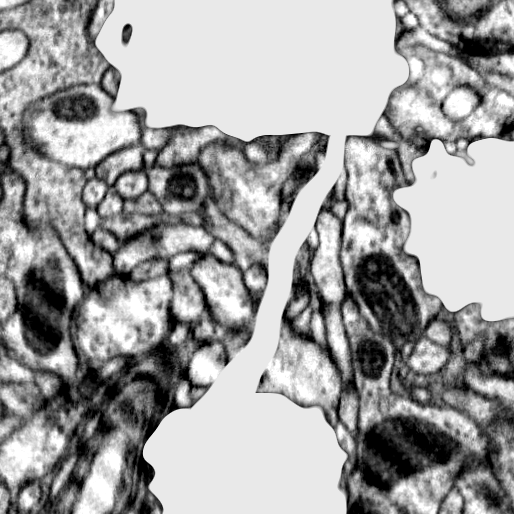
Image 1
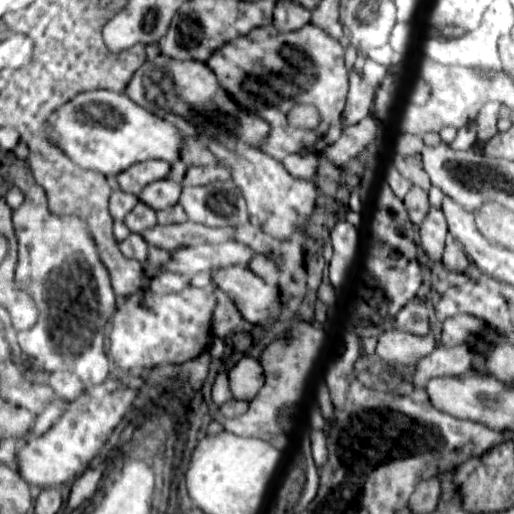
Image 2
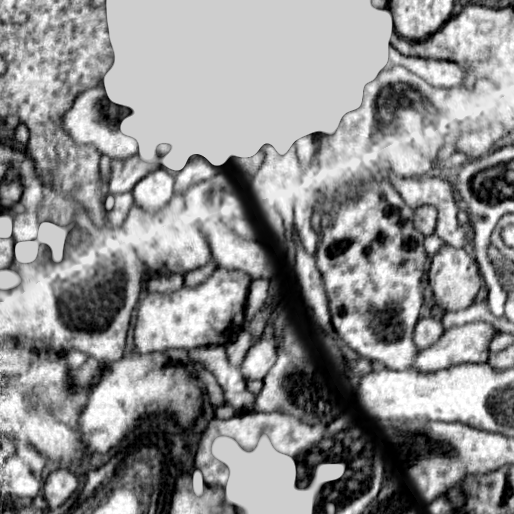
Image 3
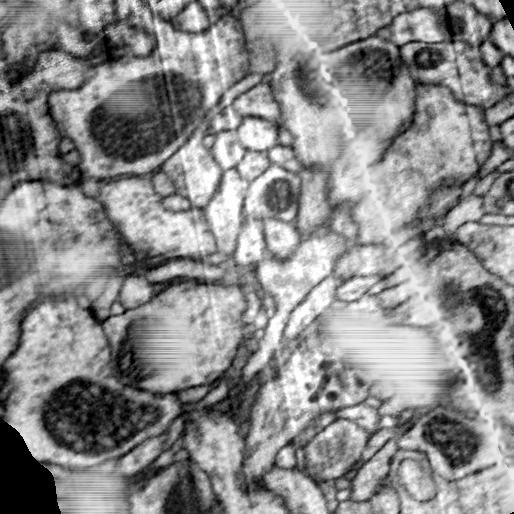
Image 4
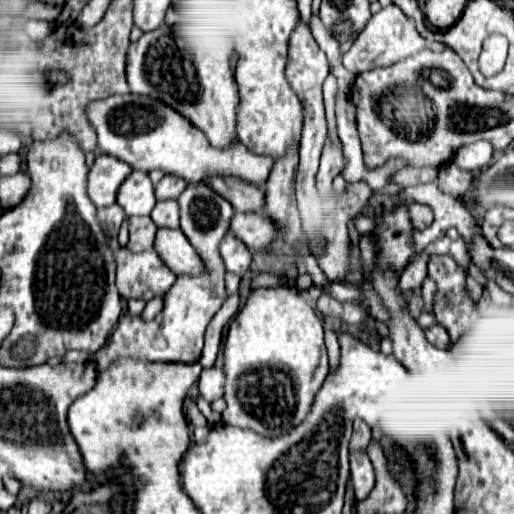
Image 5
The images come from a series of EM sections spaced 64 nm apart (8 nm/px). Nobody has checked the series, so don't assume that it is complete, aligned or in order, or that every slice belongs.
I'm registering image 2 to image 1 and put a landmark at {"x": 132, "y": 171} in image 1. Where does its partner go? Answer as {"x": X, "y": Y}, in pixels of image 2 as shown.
{"x": 162, "y": 180}

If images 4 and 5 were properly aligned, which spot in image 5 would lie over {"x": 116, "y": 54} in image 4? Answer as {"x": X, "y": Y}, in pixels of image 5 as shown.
{"x": 0, "y": 275}

